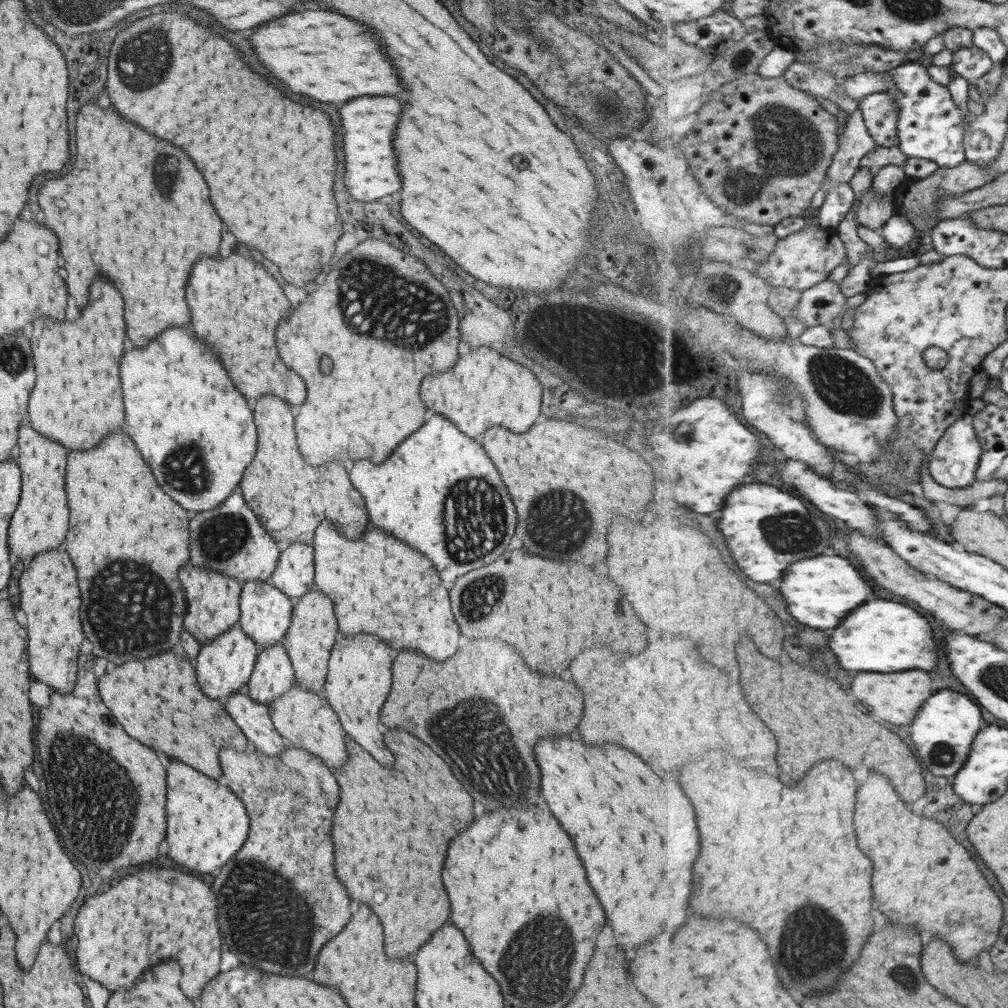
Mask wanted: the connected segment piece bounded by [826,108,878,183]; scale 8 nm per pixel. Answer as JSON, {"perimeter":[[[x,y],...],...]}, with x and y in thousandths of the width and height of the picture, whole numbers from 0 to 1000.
{"perimeter":[[[852,107],[841,114],[837,130],[834,125],[832,147],[826,153],[826,161],[820,167],[820,175],[824,181],[844,181],[852,167],[852,158],[860,149],[866,150],[871,143],[864,135],[856,112]]]}

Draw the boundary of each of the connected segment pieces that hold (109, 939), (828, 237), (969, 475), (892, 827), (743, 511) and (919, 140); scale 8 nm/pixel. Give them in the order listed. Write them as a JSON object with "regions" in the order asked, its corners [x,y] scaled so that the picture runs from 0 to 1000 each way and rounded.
{"regions":[[[[148,861],[138,863],[132,871],[122,871],[106,887],[90,889],[82,895],[72,913],[72,925],[76,929],[76,962],[90,972],[106,978],[108,984],[128,982],[134,978],[142,962],[156,956],[158,952],[172,950],[178,954],[182,966],[211,966],[217,964],[219,935],[213,913],[213,889],[207,885],[197,871],[184,869],[170,861]]],[[[801,225],[789,232],[772,237],[767,250],[756,249],[756,262],[746,261],[745,265],[753,276],[766,285],[779,284],[789,288],[801,288],[813,280],[820,279],[824,268],[829,268],[840,258],[838,241],[826,227]]],[[[960,409],[947,418],[932,437],[923,456],[923,469],[928,478],[946,485],[961,485],[969,477],[968,468],[975,448],[966,424],[966,412]]],[[[864,768],[850,788],[848,819],[852,823],[852,835],[856,835],[856,845],[868,855],[868,891],[872,893],[872,901],[890,917],[908,919],[914,927],[939,931],[951,953],[966,954],[975,942],[981,943],[991,933],[997,907],[995,895],[961,843],[934,815],[906,808],[904,798],[898,798],[894,790],[884,773],[876,768]]],[[[742,480],[723,490],[712,515],[712,526],[719,532],[724,552],[745,579],[745,575],[749,580],[776,575],[789,557],[826,551],[824,522],[818,524],[818,516],[807,510],[795,494],[773,486],[771,480]]],[[[908,61],[884,68],[887,84],[881,92],[887,95],[893,107],[891,119],[892,146],[903,157],[918,157],[933,166],[947,167],[958,159],[956,137],[959,127],[956,113],[946,101],[942,87],[927,80],[921,65]]]]}

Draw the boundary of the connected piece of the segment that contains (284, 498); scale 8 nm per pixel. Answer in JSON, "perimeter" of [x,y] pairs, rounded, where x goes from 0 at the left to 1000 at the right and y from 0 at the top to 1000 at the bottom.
{"perimeter":[[[261,393],[251,405],[255,423],[255,448],[237,477],[240,495],[252,507],[260,523],[275,538],[277,548],[289,538],[309,538],[311,526],[320,514],[342,534],[356,534],[364,520],[360,496],[344,476],[336,458],[316,464],[305,462],[293,442],[291,413],[283,399],[273,393]]]}

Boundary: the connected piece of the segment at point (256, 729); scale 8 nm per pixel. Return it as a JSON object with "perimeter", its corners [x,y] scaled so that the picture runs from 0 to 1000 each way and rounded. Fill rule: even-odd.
{"perimeter":[[[244,680],[228,688],[221,699],[231,717],[253,740],[253,744],[257,744],[257,748],[269,752],[282,745],[283,734],[268,716],[265,699],[248,692]]]}

